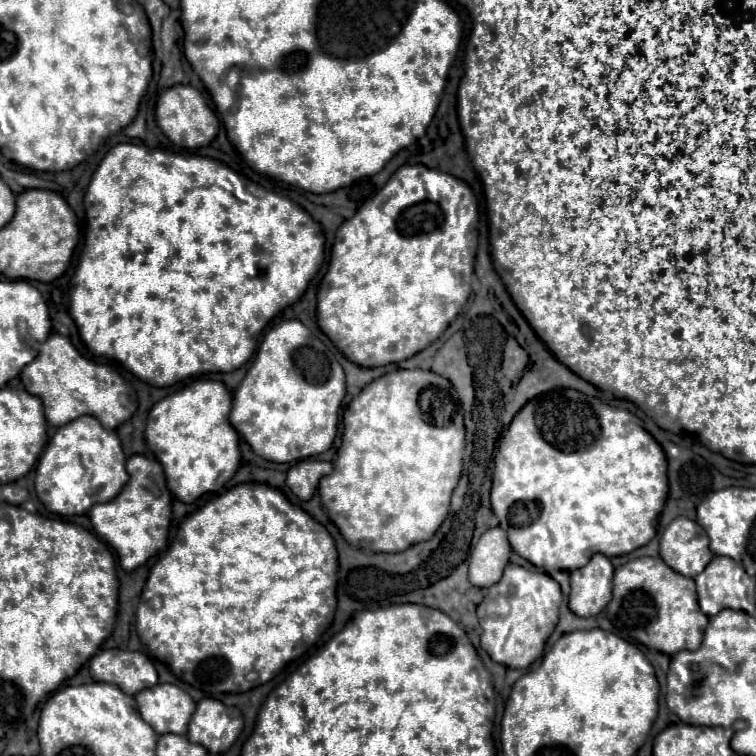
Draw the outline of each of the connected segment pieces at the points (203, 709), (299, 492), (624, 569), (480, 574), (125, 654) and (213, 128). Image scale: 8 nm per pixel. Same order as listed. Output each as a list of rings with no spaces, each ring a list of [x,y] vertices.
[[[202,699],[196,707],[196,713],[192,715],[192,721],[190,721],[190,727],[188,727],[188,741],[192,743],[198,743],[198,745],[204,745],[210,753],[224,753],[228,751],[228,747],[236,741],[236,737],[240,735],[242,731],[242,713],[236,709],[236,707],[226,707],[222,701],[218,699]]]
[[[304,459],[304,461],[298,461],[294,467],[290,467],[288,477],[286,477],[286,485],[292,489],[292,493],[300,501],[308,501],[314,495],[320,477],[324,477],[328,473],[332,473],[330,461]]]
[[[640,557],[630,561],[614,571],[614,597],[606,609],[608,619],[620,631],[620,635],[628,641],[636,641],[646,645],[648,649],[656,649],[666,655],[674,655],[684,649],[698,649],[704,637],[704,629],[708,625],[708,617],[698,607],[696,585],[690,577],[684,577],[672,571],[660,557]]]
[[[500,527],[488,529],[484,537],[476,543],[476,549],[470,557],[470,583],[476,587],[492,587],[500,581],[504,567],[508,565],[510,557],[510,543],[506,539],[506,531]]]
[[[102,649],[90,659],[90,675],[96,681],[118,685],[128,695],[136,695],[158,683],[152,659],[140,651]]]
[[[174,85],[160,95],[156,107],[156,123],[172,143],[186,149],[208,145],[214,140],[220,127],[216,113],[208,107],[200,91],[192,85]]]

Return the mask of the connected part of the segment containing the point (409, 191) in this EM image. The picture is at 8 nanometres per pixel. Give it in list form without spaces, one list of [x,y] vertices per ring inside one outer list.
[[[424,165],[400,167],[388,179],[388,183],[371,198],[365,200],[356,211],[356,215],[352,219],[344,221],[336,231],[332,257],[330,257],[330,269],[318,287],[318,325],[320,325],[320,329],[330,337],[330,341],[350,361],[354,361],[360,367],[380,367],[380,365],[400,363],[404,359],[410,359],[412,355],[416,355],[418,351],[422,351],[430,343],[434,343],[446,331],[450,321],[458,315],[462,305],[468,301],[468,297],[472,293],[470,281],[472,281],[474,273],[476,243],[478,243],[478,207],[476,207],[476,199],[474,199],[474,193],[470,186],[448,173],[428,169]]]

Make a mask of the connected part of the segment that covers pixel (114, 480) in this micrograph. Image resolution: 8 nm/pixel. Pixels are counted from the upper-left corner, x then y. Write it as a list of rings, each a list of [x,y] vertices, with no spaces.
[[[82,415],[68,425],[62,425],[50,439],[36,467],[36,493],[50,513],[64,517],[82,515],[92,505],[112,501],[128,481],[124,469],[124,453],[114,431],[100,425],[98,419]]]

